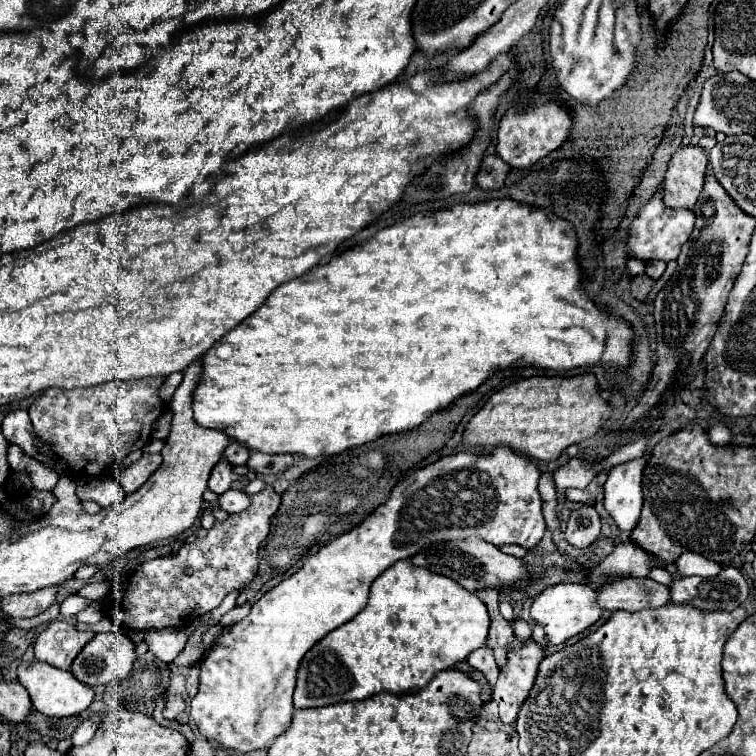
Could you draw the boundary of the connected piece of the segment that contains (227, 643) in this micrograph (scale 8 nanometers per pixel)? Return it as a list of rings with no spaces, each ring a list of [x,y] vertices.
[[[507,446],[495,448],[491,454],[477,456],[471,452],[457,452],[445,456],[425,468],[415,470],[407,480],[399,482],[385,504],[369,514],[347,534],[333,538],[317,554],[313,554],[293,576],[271,588],[259,602],[253,604],[247,618],[231,628],[225,628],[217,646],[201,660],[201,684],[197,696],[189,704],[189,716],[207,740],[215,740],[225,748],[243,754],[269,748],[273,740],[289,728],[293,718],[293,686],[295,674],[305,652],[337,626],[357,616],[369,600],[369,588],[391,564],[413,558],[443,542],[457,542],[469,536],[479,536],[493,546],[519,544],[535,548],[545,534],[545,520],[541,514],[543,500],[537,490],[539,468],[525,456]]]

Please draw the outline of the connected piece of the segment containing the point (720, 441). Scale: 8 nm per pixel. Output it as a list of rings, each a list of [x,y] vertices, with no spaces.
[[[715,424],[715,426],[711,426],[711,430],[709,430],[709,440],[711,440],[713,444],[717,444],[717,446],[725,446],[725,444],[731,440],[731,432],[729,432],[727,426],[723,426],[723,424]]]

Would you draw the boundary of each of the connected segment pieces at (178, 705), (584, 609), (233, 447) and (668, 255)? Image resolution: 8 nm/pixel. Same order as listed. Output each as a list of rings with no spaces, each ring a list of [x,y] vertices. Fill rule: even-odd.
[[[167,696],[167,700],[165,700],[165,710],[163,710],[163,716],[165,716],[165,718],[175,720],[183,710],[185,710],[185,700],[183,700],[181,696]]]
[[[561,582],[537,594],[533,598],[529,614],[531,614],[531,622],[539,624],[545,630],[545,638],[549,644],[563,644],[571,636],[595,624],[601,616],[601,608],[595,602],[595,590],[591,590],[589,586],[575,584],[575,582]]]
[[[231,440],[229,446],[225,448],[225,454],[223,454],[223,456],[225,456],[233,466],[237,466],[237,464],[247,464],[247,460],[249,460],[249,448],[243,446],[241,442]]]
[[[661,188],[655,192],[655,196],[641,208],[639,216],[633,220],[629,228],[629,242],[627,250],[629,256],[637,256],[643,260],[677,260],[681,246],[687,242],[691,230],[695,224],[695,214],[691,210],[673,210],[667,208],[661,200]]]

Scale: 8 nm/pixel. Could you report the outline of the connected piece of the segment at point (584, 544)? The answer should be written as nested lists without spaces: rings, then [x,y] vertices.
[[[583,506],[579,510],[573,510],[567,520],[565,538],[575,548],[589,548],[601,534],[601,520],[595,508]]]

